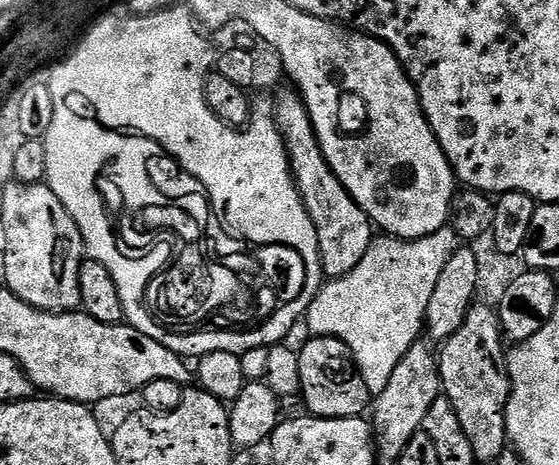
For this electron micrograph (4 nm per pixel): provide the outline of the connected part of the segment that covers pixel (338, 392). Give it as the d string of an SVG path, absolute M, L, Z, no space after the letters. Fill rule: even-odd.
M311 336L306 346L298 349L300 359L300 401L307 405L316 417L344 419L361 417L371 408L372 395L358 373L358 366L350 349L335 337ZM366 409L366 410L365 410Z

